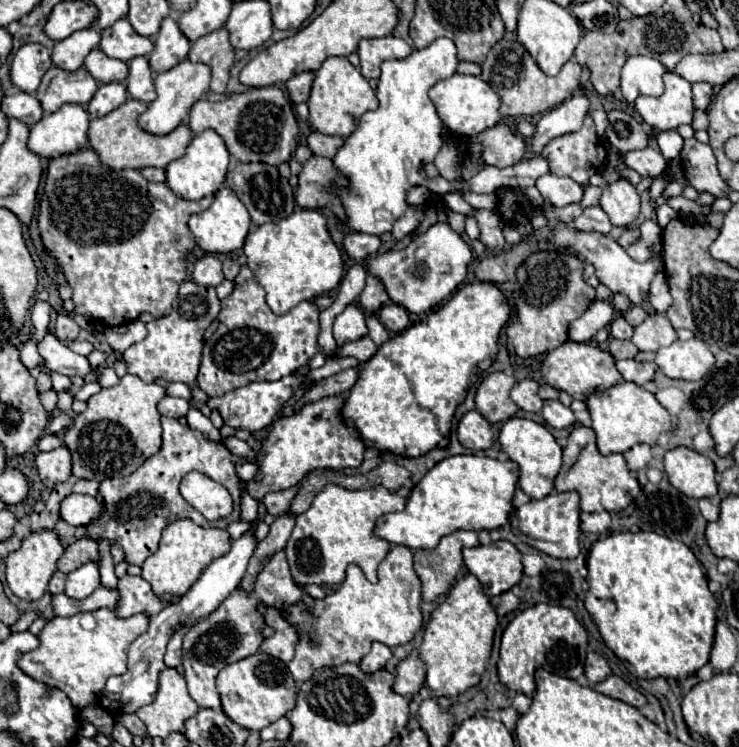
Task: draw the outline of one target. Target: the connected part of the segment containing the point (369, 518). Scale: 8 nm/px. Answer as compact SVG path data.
M330 484L320 494L314 496L308 512L296 518L296 528L284 548L290 564L294 582L298 584L332 584L344 582L346 568L358 564L370 582L376 582L376 570L386 558L390 544L374 534L374 524L384 512L404 510L408 496L402 496L384 486L346 490L342 486Z

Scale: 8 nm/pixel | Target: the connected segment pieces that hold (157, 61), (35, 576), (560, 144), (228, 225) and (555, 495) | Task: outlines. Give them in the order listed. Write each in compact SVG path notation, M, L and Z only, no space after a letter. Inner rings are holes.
M172 16L164 18L158 36L154 38L154 52L148 56L152 70L164 72L182 62L190 52L190 40L184 36Z
M44 528L42 532L30 532L22 540L22 546L16 552L8 554L4 560L6 562L6 578L8 578L12 592L26 600L38 600L46 592L48 580L56 572L56 564L64 556L66 548L68 548L68 544L56 528Z
M586 116L578 132L550 140L542 154L550 160L552 174L570 176L582 186L588 184L592 174L600 174L608 162L606 148L596 136L596 126L590 116Z
M222 188L216 194L214 204L210 208L206 208L204 212L194 214L190 218L188 226L190 226L198 246L204 252L210 252L210 254L230 254L230 252L240 250L244 246L244 240L246 240L246 234L248 234L248 228L250 228L250 214L248 214L246 206L240 202L240 198L236 196L234 190Z
M552 490L542 500L530 500L514 512L510 524L520 540L552 558L576 558L580 554L580 496L576 492Z

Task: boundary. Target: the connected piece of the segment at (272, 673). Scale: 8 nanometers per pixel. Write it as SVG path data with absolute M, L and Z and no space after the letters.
M262 652L228 664L228 668L220 672L216 686L226 716L248 730L262 730L270 726L278 718L286 716L296 704L296 684L288 666L282 660L264 656Z

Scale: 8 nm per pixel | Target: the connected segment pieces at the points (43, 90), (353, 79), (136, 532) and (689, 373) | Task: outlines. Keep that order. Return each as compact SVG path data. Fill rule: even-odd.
M52 66L44 78L36 96L40 96L40 104L44 104L46 112L56 112L66 102L88 104L98 90L98 82L92 74L82 66L74 72L66 72L58 66Z
M332 56L322 64L320 70L316 70L312 94L308 98L308 108L310 108L308 122L314 130L322 134L348 138L356 130L360 116L368 110L378 108L378 98L376 92L370 88L368 80L360 74L356 66L348 62L348 58Z
M162 416L162 448L160 448L160 452L150 456L130 476L106 478L100 484L100 494L98 496L104 500L106 508L100 514L100 518L88 526L88 536L98 540L100 530L102 530L102 534L110 542L112 540L120 542L120 546L124 548L124 554L126 554L124 560L128 564L142 566L142 562L156 552L156 548L160 544L162 530L172 520L190 518L200 526L210 526L212 524L212 526L220 526L220 528L226 528L230 522L240 520L240 486L242 486L242 480L236 474L236 458L230 454L230 450L222 442L206 440L198 430L182 426L174 418ZM192 470L206 474L208 478L222 484L232 494L234 512L230 516L210 522L180 496L180 492L178 492L180 480ZM150 502L154 504L152 508L150 508Z
M676 340L656 352L656 364L668 378L680 380L700 380L712 366L716 358L702 340Z

